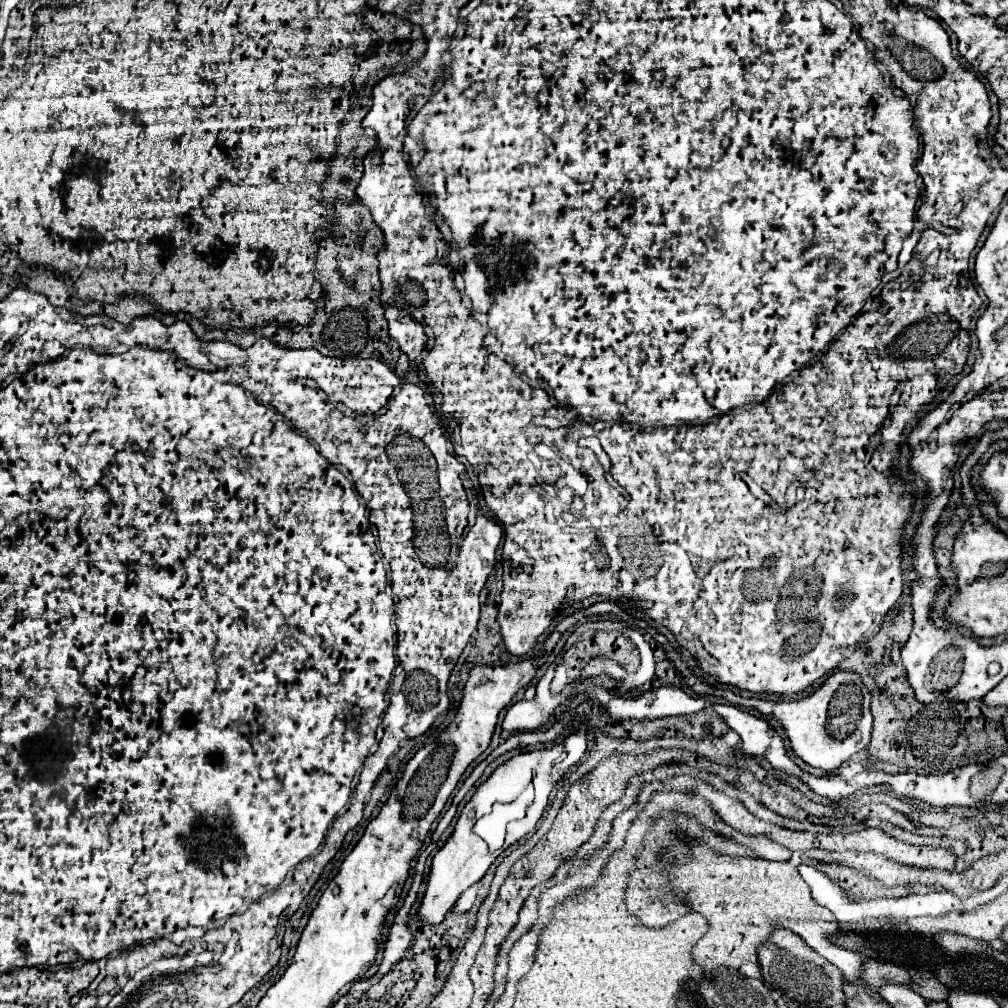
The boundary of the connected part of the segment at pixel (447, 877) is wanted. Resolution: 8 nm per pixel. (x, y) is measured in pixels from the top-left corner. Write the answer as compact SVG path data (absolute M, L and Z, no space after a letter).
M457 822L453 834L449 836L449 840L445 842L445 846L435 854L433 858L433 866L429 872L429 880L427 880L427 892L425 898L419 906L419 916L425 922L431 924L439 924L443 922L445 914L455 906L455 902L459 900L459 896L477 880L481 880L485 876L485 872L489 870L489 866L493 864L493 860L501 854L501 852L493 852L489 854L487 844L473 834L473 826L475 822L467 824L467 822Z

